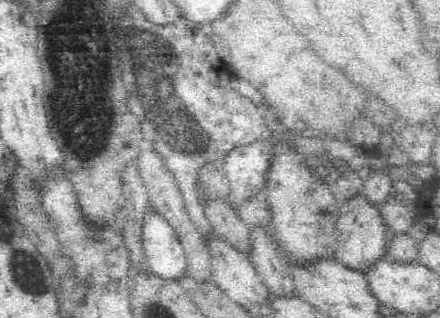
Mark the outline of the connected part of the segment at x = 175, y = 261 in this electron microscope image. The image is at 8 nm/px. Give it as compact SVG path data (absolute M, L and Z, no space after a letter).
M147 218L143 226L143 248L149 268L169 280L185 276L187 258L175 230L161 218Z

